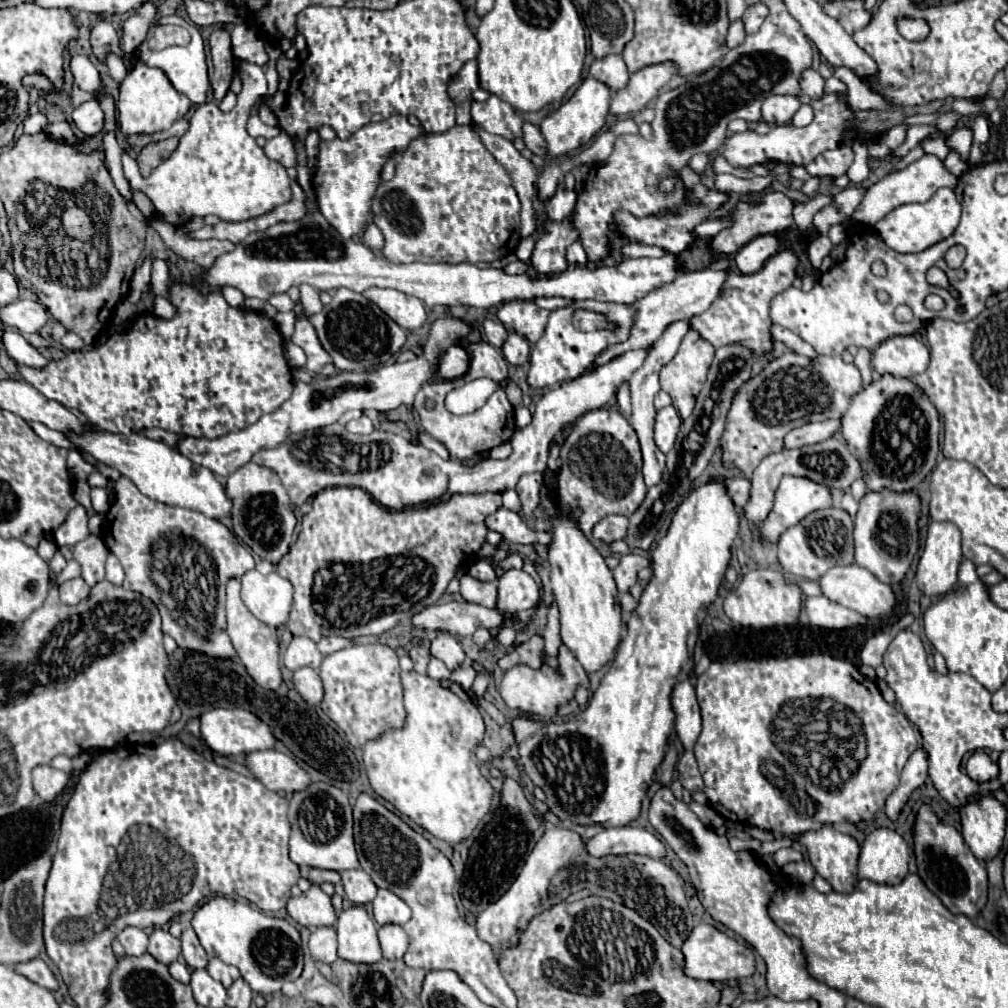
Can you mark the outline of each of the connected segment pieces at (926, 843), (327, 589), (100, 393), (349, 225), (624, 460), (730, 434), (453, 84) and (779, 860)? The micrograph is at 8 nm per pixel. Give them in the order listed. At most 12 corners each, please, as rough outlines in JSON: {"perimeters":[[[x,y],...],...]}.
{"perimeters":[[[929,804],[915,818],[917,876],[953,914],[987,902],[985,864]],[[327,488],[277,572],[287,630],[383,634],[437,604],[501,494],[387,510]],[[219,292],[21,376],[109,432],[217,438],[293,392]],[[395,114],[321,142],[317,204],[345,238],[367,222],[383,164],[421,126]],[[585,412],[561,446],[559,508],[589,536],[647,496],[633,426]],[[789,350],[747,380],[721,436],[751,472],[805,422],[839,420],[861,388],[841,356]],[[469,60],[449,82],[457,124],[471,124],[471,94],[479,88],[477,62]],[[781,848],[773,854],[775,864],[781,868],[789,862],[799,862],[801,852]]]}

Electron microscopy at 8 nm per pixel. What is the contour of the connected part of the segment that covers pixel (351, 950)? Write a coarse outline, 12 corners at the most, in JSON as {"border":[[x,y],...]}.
{"border":[[365,906],[343,910],[341,958],[381,960],[377,924]]}

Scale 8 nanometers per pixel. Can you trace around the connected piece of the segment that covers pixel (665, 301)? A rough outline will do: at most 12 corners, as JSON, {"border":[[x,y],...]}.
{"border":[[725,270],[683,272],[649,292],[629,338],[609,344],[591,368],[649,348],[675,320],[705,312]]}

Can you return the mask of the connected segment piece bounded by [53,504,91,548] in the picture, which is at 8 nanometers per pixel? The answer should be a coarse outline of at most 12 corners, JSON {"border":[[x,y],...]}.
{"border":[[79,504],[53,534],[59,548],[85,540],[89,522]]}

